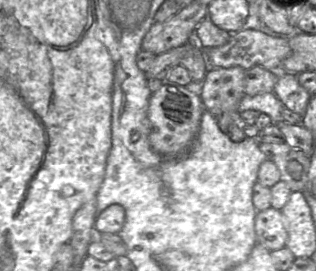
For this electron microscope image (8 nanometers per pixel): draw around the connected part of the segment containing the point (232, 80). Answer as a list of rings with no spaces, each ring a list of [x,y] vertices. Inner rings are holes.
[[[235,66],[231,68],[210,68],[198,87],[204,109],[216,119],[224,133],[233,123],[238,122],[238,106],[244,93],[245,69]]]

